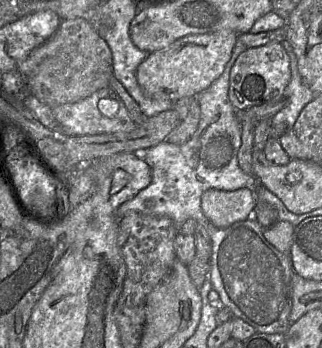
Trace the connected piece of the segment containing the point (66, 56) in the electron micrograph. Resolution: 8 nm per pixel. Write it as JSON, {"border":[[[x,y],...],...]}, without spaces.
{"border":[[[86,18],[63,20],[55,34],[38,46],[21,63],[20,72],[23,80],[31,88],[32,94],[51,108],[81,101],[93,93],[109,87],[113,75],[112,52],[106,41],[100,37],[93,24]]]}

